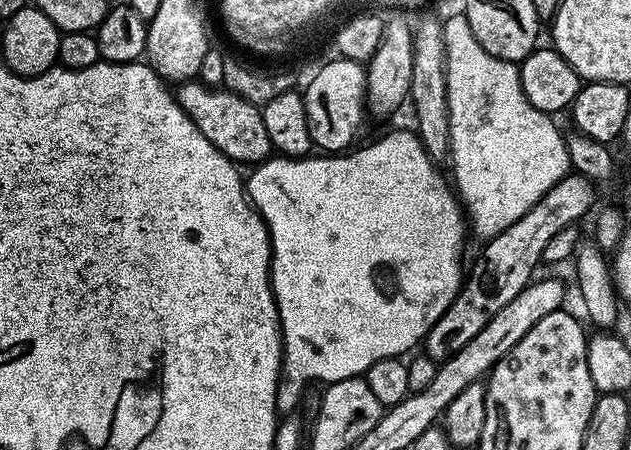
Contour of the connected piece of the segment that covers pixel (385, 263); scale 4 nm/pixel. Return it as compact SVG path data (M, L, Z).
M413 129L394 130L391 134L376 139L371 146L361 146L359 145L353 152L318 156L322 158L271 156L249 171L251 172L250 178L248 174L248 181L245 183L251 207L258 211L258 215L262 217L266 222L266 227L270 230L272 251L270 282L274 285L274 299L278 305L278 323L282 325L281 377L285 379L279 381L274 408L282 416L295 413L297 406L294 405L301 400L302 389L305 388L306 382L329 384L345 378L356 378L365 375L366 369L376 364L376 360L409 355L415 349L413 346L417 342L419 345L425 339L426 333L434 327L436 320L444 316L444 312L454 303L454 298L462 289L464 281L462 245L466 242L468 222L451 183L447 179L447 183L442 179L441 172L434 167L437 165L422 147L422 141L418 138L417 133Z

